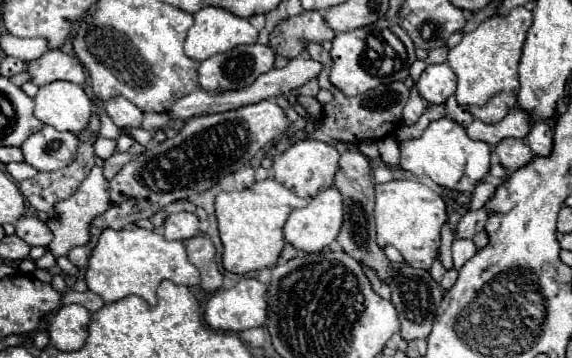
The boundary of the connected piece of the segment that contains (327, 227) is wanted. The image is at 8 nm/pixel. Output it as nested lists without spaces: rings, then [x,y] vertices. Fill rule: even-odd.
[[[335,188],[321,190],[305,208],[293,210],[285,222],[285,242],[295,246],[297,250],[303,250],[307,254],[321,252],[327,248],[339,234],[339,228],[343,224],[343,198]]]

